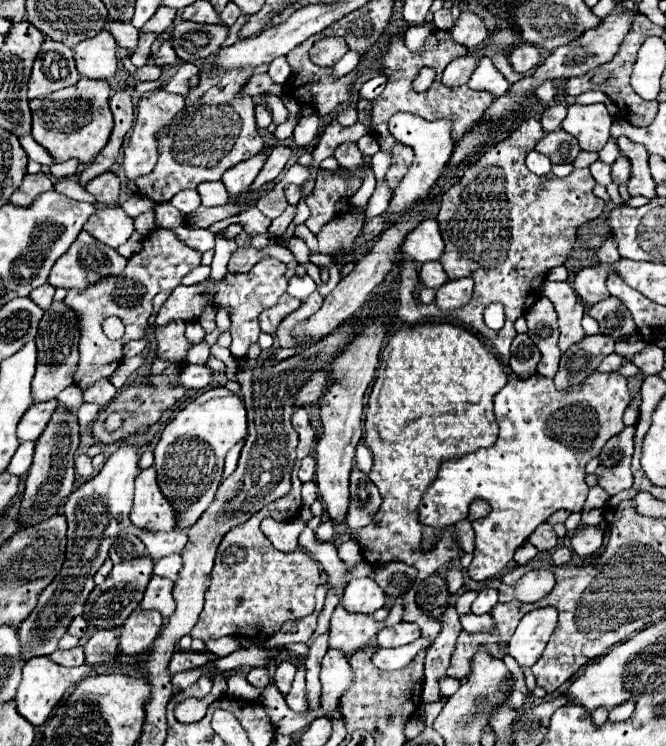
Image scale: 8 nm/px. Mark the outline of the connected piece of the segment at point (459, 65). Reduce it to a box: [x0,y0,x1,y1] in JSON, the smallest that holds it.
[442,55,478,87]

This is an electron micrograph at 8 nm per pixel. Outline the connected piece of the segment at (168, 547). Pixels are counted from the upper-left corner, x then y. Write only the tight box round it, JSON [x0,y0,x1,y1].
[128,525,188,563]

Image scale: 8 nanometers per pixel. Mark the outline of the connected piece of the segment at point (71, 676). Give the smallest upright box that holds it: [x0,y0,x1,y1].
[16,657,118,725]

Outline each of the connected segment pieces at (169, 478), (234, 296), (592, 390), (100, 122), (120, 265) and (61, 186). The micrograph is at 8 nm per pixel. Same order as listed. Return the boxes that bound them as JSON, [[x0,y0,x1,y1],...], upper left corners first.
[[154,387,246,527],[156,257,288,359],[420,373,628,581],[32,79,112,163],[48,231,128,291],[54,179,90,201]]

